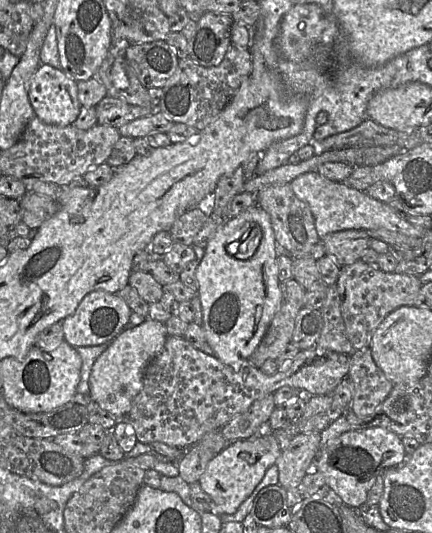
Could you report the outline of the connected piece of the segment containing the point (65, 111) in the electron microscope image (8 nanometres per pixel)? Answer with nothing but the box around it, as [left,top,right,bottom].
[28,64,82,127]

